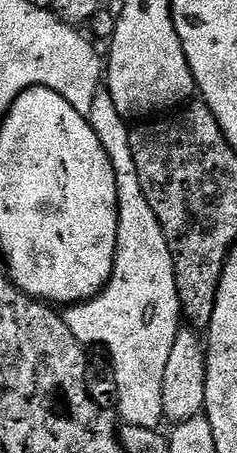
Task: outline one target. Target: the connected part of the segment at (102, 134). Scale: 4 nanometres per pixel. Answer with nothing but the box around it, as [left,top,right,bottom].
[62,88,182,430]

